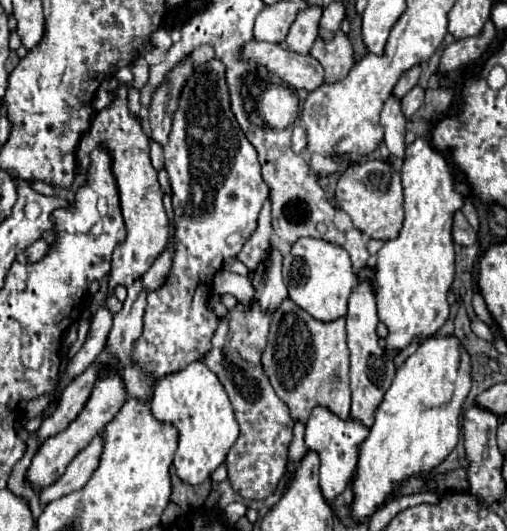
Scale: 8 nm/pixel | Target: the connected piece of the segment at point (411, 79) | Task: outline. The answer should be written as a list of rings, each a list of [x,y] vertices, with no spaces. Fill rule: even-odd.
[[[413,67],[413,69],[409,69],[409,71],[405,71],[405,73],[401,75],[399,83],[397,83],[395,89],[393,89],[393,97],[395,97],[397,101],[399,101],[403,95],[407,95],[407,93],[417,85],[419,73],[421,73],[421,69],[419,69],[419,67]]]

